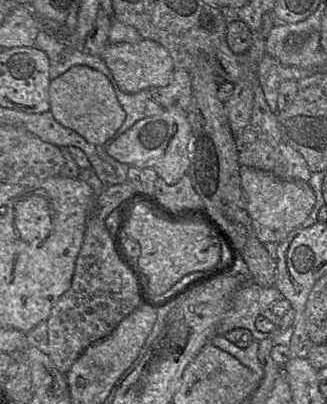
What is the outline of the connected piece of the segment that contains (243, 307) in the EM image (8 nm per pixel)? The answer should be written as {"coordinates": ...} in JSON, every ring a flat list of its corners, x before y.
{"coordinates":[[251,281,243,283,235,292,232,299,232,307,216,326,216,335,236,329,248,329,254,340,261,341,270,338,274,345,286,345,290,343,293,327,285,330,278,330,278,327,271,333,262,333,255,327,255,319,261,310,271,303,281,300,283,295,273,287,264,288]]}

